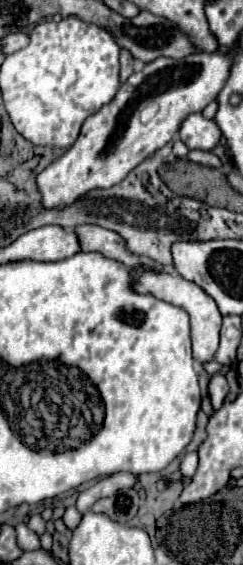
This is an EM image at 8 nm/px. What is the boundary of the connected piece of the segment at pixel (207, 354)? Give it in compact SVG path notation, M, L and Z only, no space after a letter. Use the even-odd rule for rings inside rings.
M147 271L143 275L139 275L135 289L139 293L151 293L167 303L173 303L175 307L181 307L183 311L187 311L187 315L191 317L191 339L193 339L193 357L199 363L209 363L215 359L217 347L219 347L219 331L221 331L221 313L217 309L217 305L213 303L213 299L209 299L209 295L205 295L205 291L201 291L195 283L185 281L183 277L175 277L169 275L165 271L153 273Z

